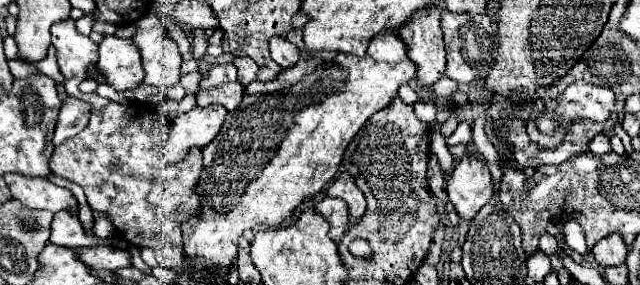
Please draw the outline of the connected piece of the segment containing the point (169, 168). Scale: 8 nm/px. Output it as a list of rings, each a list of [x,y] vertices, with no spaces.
[[[68,17],[64,21],[56,21],[52,25],[52,45],[56,47],[56,57],[58,57],[60,71],[64,75],[66,93],[74,99],[90,103],[92,109],[90,109],[88,125],[78,135],[66,139],[60,147],[54,149],[52,161],[48,163],[50,171],[82,185],[92,211],[106,213],[120,239],[128,241],[134,247],[156,249],[160,253],[164,267],[180,267],[184,261],[180,223],[184,223],[184,219],[190,219],[192,215],[196,215],[196,211],[200,211],[200,199],[196,197],[196,183],[198,183],[200,171],[202,171],[202,149],[194,147],[186,155],[186,159],[182,159],[180,163],[166,165],[160,159],[160,143],[164,143],[164,139],[168,137],[172,121],[170,121],[170,117],[166,119],[160,113],[160,111],[164,111],[162,105],[138,103],[138,101],[122,105],[122,103],[104,99],[98,93],[82,93],[78,89],[80,79],[84,79],[84,67],[90,63],[96,63],[98,45],[88,35],[78,33],[72,17]]]

